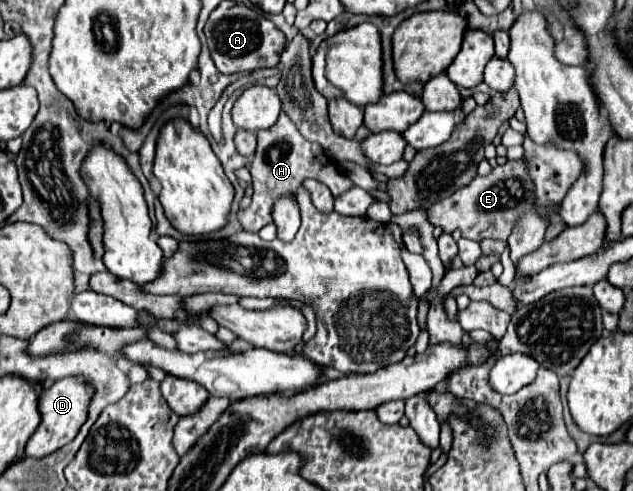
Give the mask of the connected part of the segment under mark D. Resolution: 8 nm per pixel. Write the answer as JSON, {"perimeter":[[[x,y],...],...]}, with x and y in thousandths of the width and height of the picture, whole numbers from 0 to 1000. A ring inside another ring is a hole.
{"perimeter":[[[98,770],[98,774],[85,778],[79,790],[66,794],[63,815],[60,815],[60,835],[63,835],[66,859],[41,904],[41,929],[66,933],[66,929],[76,929],[76,925],[95,916],[111,896],[117,896],[126,868],[136,859],[136,831],[139,831],[142,811],[145,811],[145,786],[133,770]]]}

